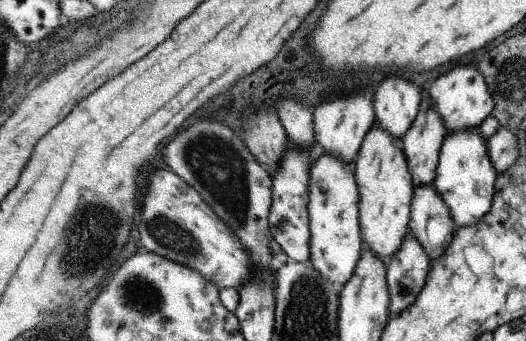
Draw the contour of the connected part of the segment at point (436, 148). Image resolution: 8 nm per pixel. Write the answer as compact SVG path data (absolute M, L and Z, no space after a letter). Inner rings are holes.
M425 90L421 111L411 129L401 139L401 147L408 156L415 189L429 185L436 178L440 165L440 151L448 135L448 125L436 109L432 96Z

